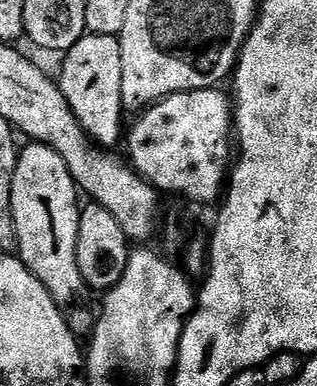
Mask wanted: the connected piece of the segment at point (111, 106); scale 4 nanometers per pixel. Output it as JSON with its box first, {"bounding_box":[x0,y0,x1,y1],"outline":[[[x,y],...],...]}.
{"bounding_box":[59,32,123,150],"outline":[[[86,32],[84,37],[75,43],[75,47],[68,49],[63,55],[65,61],[61,65],[61,77],[59,84],[71,111],[75,111],[75,119],[79,119],[81,126],[85,128],[85,134],[97,142],[102,149],[116,150],[117,144],[122,144],[123,129],[121,133],[121,113],[123,114],[123,55],[121,54],[121,43],[117,37],[111,35],[95,35]]]}

